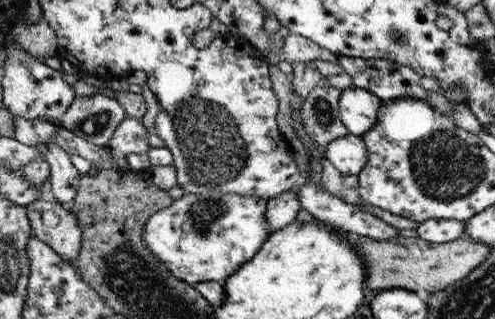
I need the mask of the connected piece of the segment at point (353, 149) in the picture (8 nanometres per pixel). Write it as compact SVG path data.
M351 133L330 141L324 152L333 167L342 175L359 174L369 160L367 148L361 136Z

